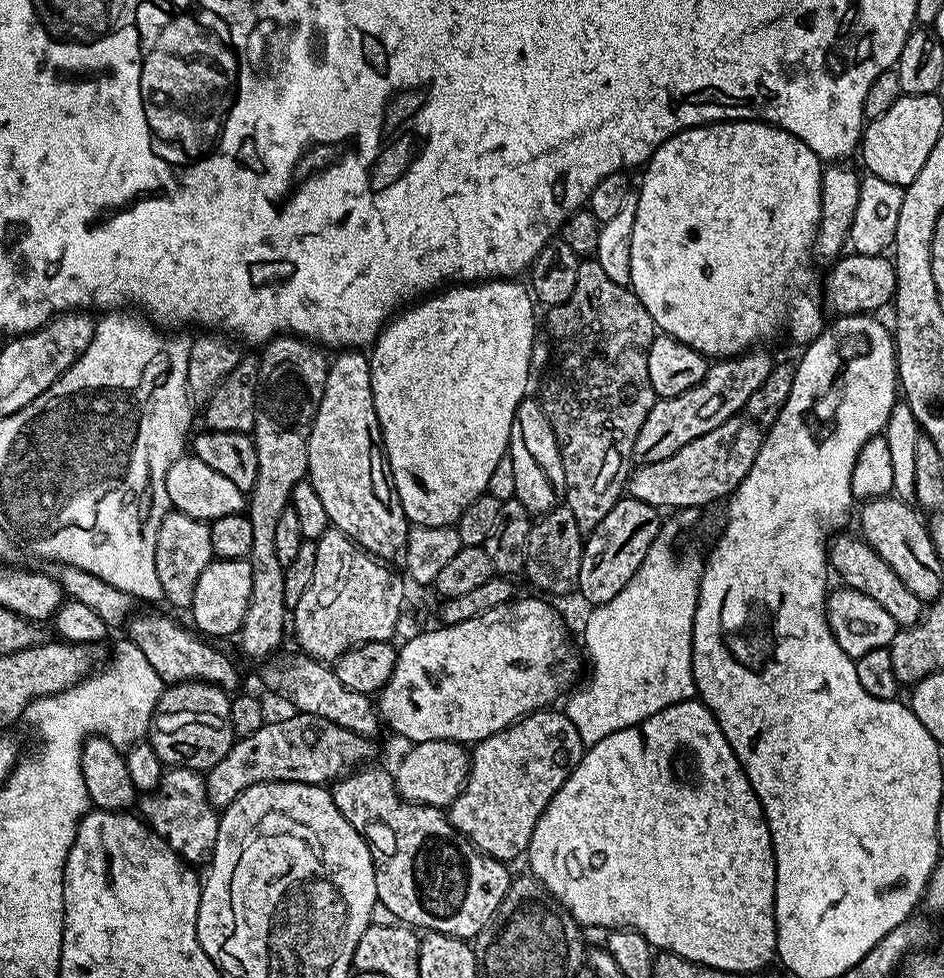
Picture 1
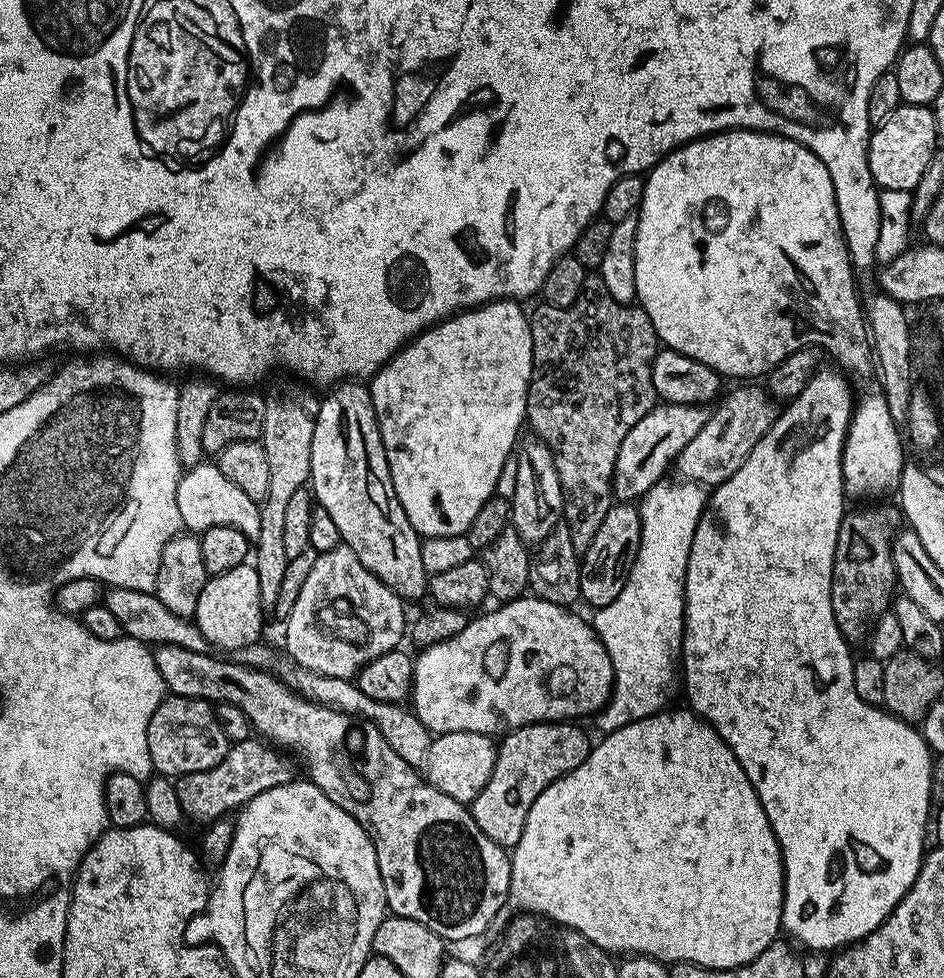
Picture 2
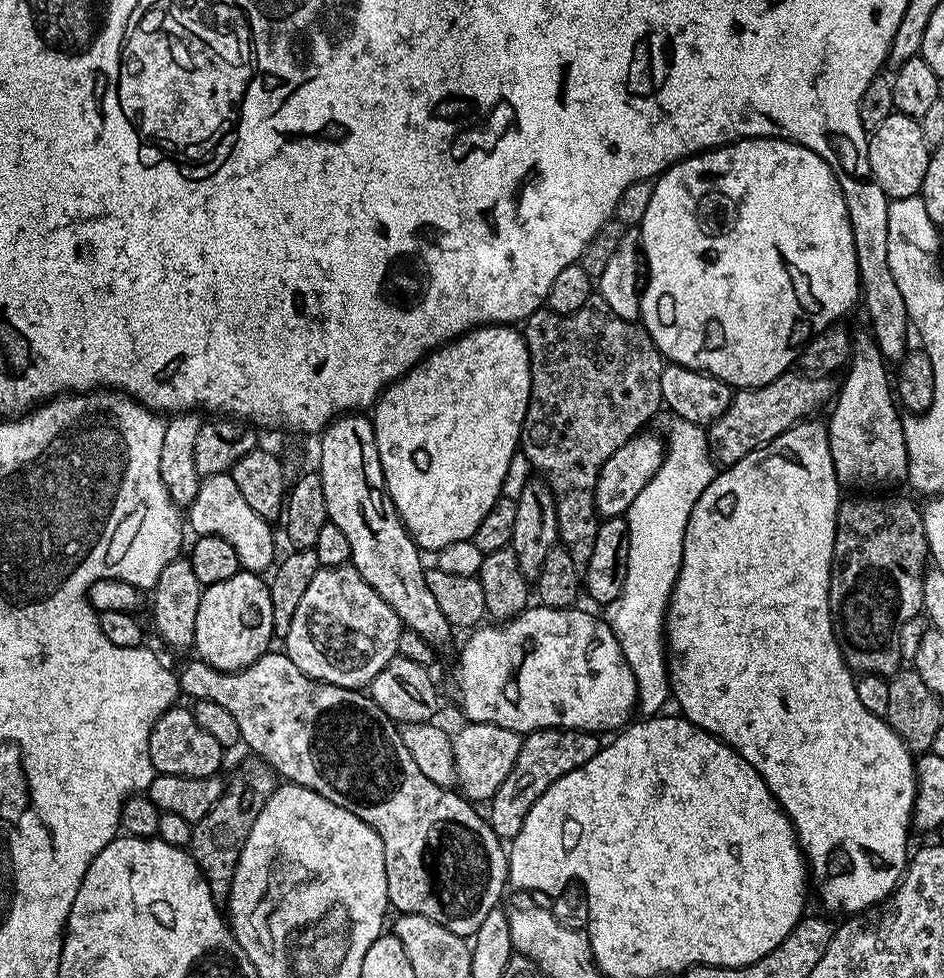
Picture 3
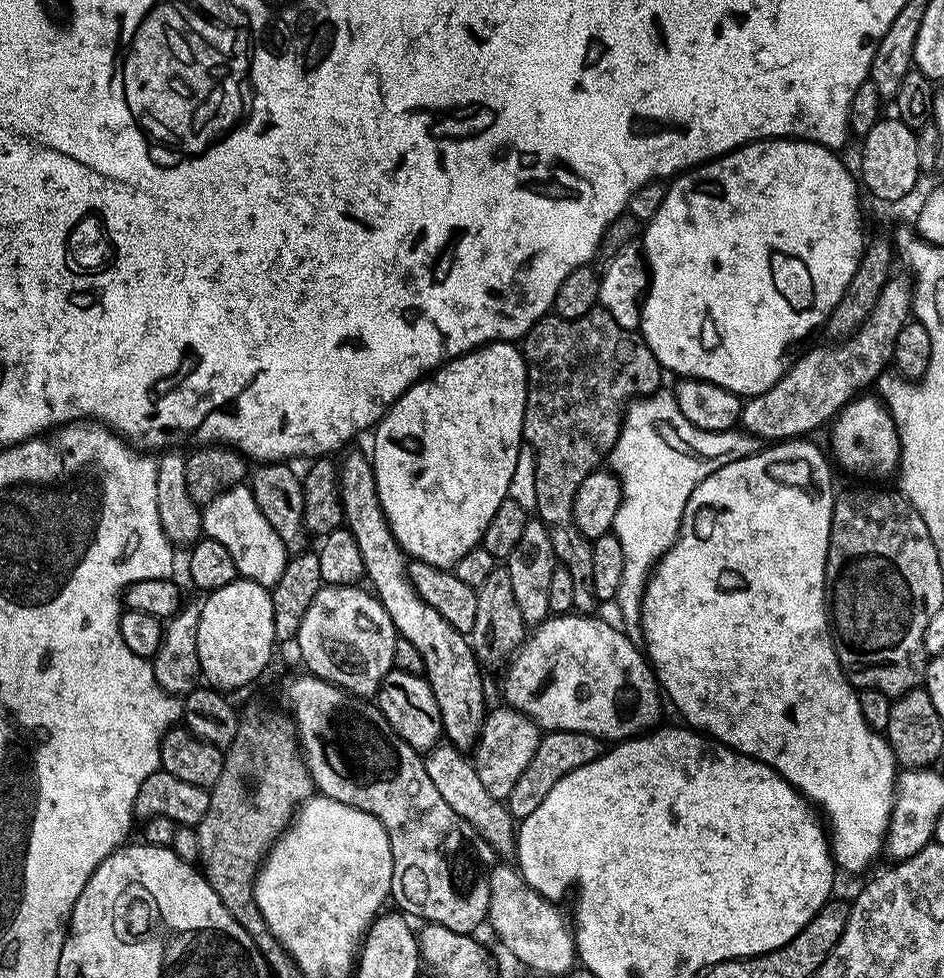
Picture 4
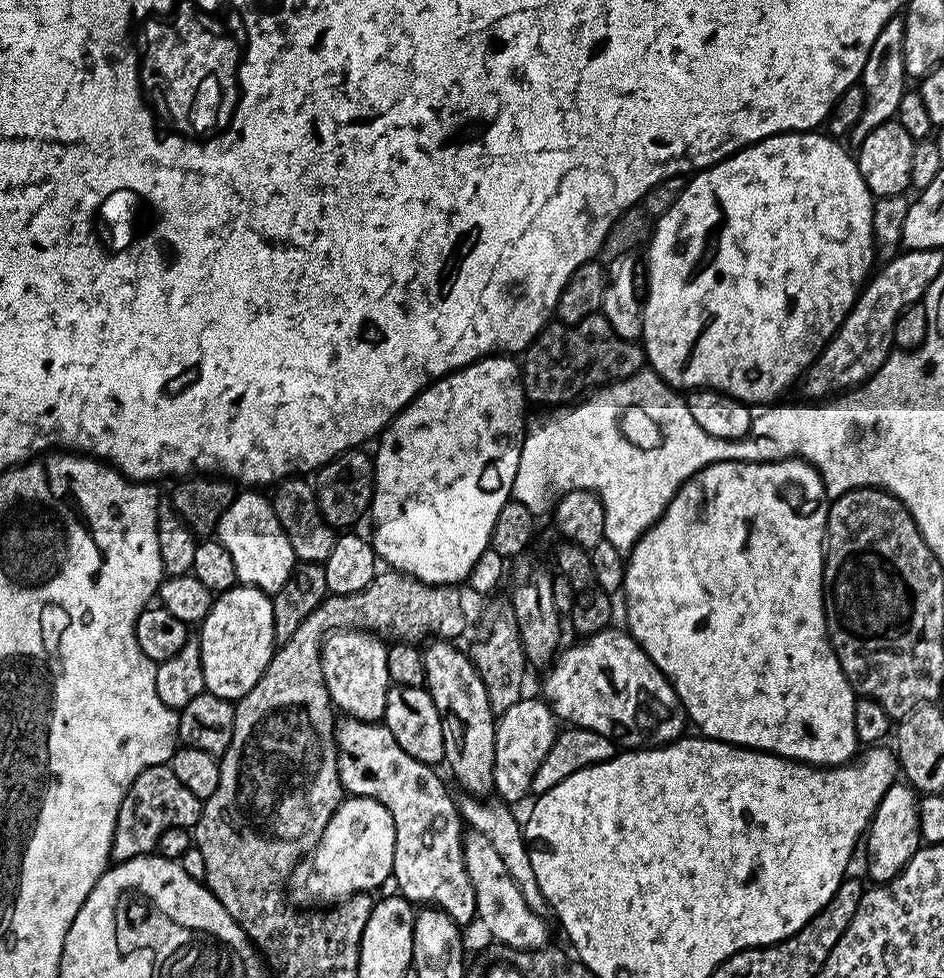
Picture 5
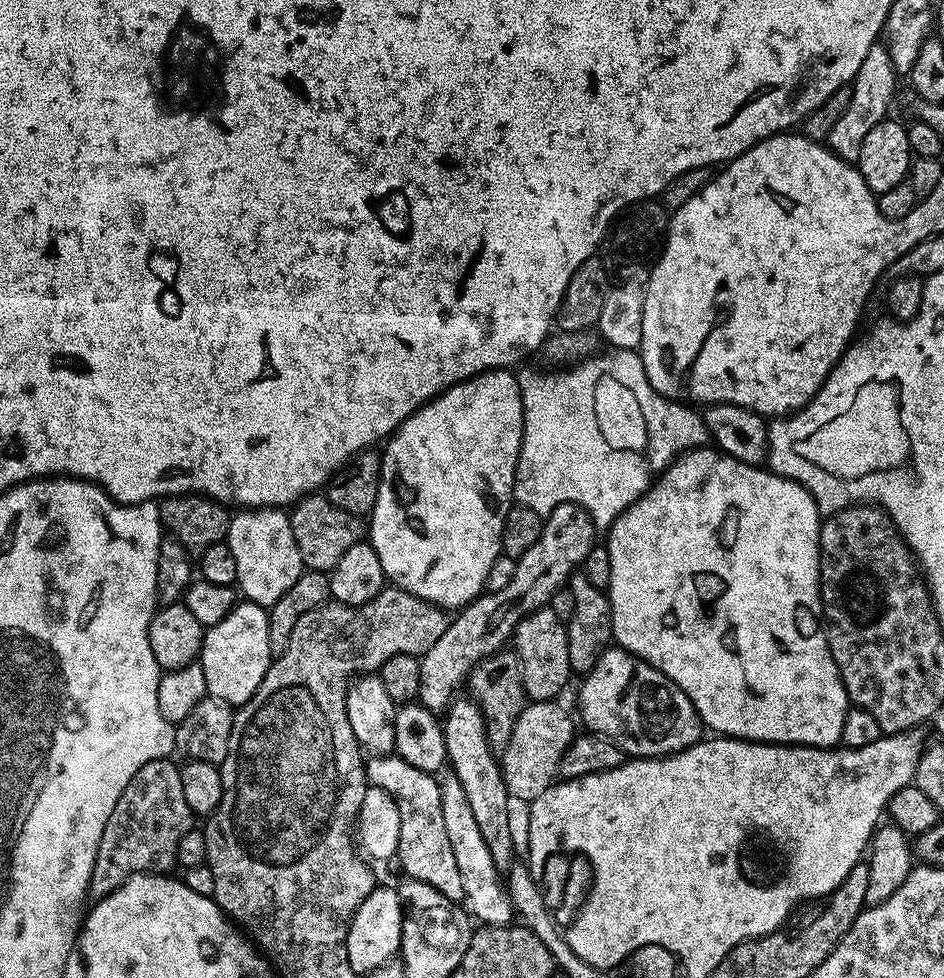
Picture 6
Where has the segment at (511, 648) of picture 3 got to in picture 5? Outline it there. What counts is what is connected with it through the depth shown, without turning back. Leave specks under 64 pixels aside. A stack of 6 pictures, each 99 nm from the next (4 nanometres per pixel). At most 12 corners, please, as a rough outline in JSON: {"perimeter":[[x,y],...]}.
{"perimeter":[[627,631],[551,661],[557,721],[628,750],[671,744],[686,713]]}

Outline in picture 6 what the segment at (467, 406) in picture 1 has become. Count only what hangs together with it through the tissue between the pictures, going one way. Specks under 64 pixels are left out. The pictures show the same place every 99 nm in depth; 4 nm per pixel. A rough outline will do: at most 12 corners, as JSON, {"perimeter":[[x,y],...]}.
{"perimeter":[[483,372],[387,437],[370,543],[445,610],[502,555],[520,382]]}

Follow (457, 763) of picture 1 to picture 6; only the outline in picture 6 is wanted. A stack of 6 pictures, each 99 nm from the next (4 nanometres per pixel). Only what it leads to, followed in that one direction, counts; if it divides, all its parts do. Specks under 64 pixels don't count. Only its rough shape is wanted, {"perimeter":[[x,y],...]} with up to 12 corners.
{"perimeter":[[560,702],[525,703],[502,749],[513,801],[552,787],[577,732]]}

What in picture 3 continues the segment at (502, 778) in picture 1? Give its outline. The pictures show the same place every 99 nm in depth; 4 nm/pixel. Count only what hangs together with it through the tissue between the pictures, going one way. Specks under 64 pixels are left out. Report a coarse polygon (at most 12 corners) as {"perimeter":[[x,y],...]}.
{"perimeter":[[544,728],[487,805],[501,841],[522,830],[530,806],[558,778],[600,751],[595,732]]}

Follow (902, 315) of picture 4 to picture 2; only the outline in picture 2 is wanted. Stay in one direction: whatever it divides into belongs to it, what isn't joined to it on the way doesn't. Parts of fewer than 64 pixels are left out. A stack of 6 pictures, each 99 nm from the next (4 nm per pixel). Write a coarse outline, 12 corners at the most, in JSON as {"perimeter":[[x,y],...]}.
{"perimeter":[[752,382],[711,409],[674,468],[726,482],[770,430],[777,401]]}

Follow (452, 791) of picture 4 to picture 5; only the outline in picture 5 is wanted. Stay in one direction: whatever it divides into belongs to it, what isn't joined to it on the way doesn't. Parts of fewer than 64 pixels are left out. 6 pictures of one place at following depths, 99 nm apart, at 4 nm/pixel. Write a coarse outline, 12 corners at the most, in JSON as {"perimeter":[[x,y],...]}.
{"perimeter":[[467,794],[461,821],[502,857],[526,906],[554,913],[538,886],[521,817],[499,798]]}

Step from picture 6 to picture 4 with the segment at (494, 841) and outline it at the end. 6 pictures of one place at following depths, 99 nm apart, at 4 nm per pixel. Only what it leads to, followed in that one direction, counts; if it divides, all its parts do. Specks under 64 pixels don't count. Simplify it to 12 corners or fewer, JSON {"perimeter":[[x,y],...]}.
{"perimeter":[[372,461],[338,468],[344,524],[399,639],[424,659],[442,736],[461,752],[484,725],[469,637],[416,593]]}

